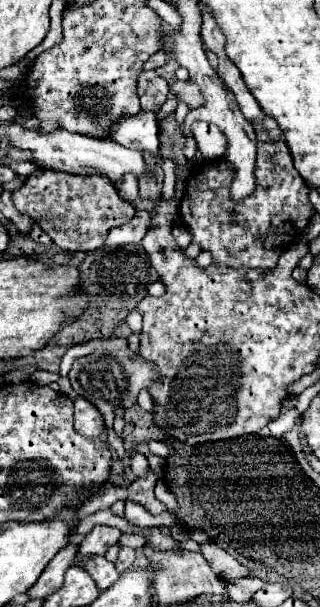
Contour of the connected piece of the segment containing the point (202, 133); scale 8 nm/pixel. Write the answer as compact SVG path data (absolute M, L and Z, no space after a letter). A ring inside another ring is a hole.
M200 121L192 123L192 135L204 159L220 159L228 147L226 135L216 125L210 123L200 123Z

